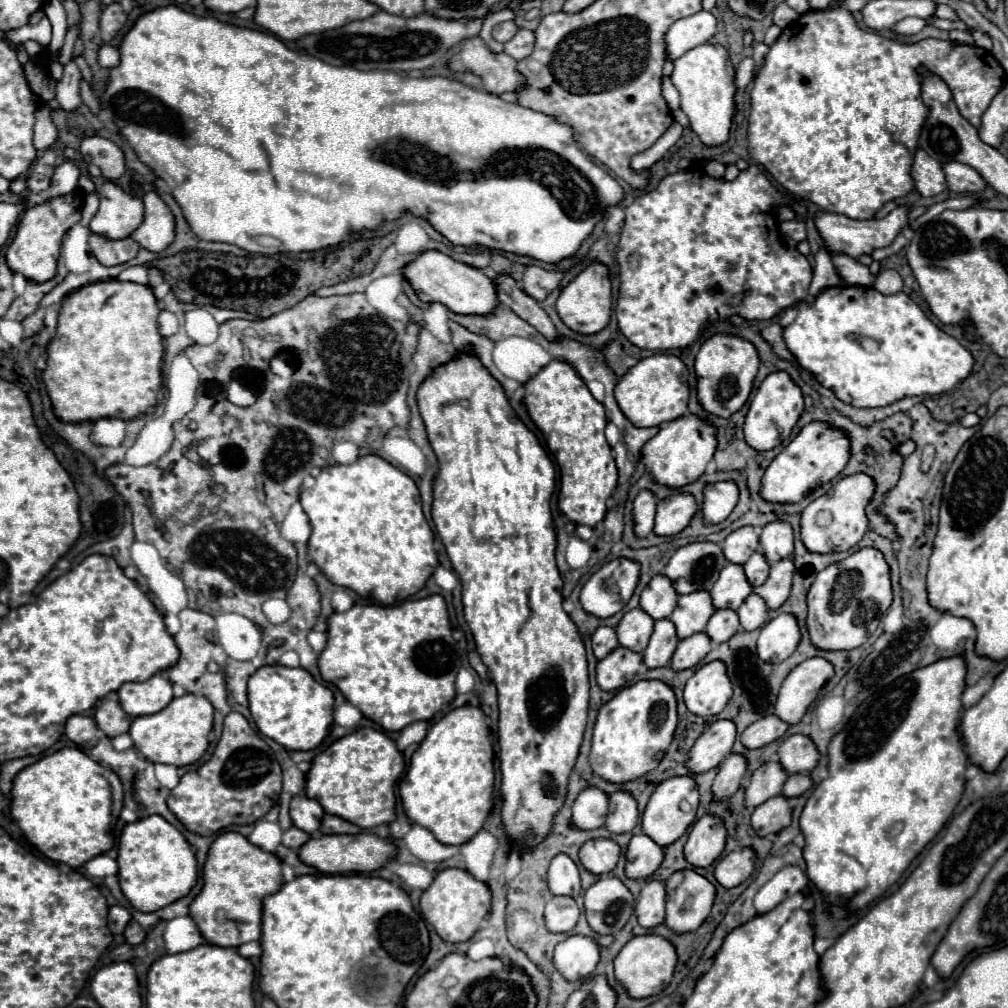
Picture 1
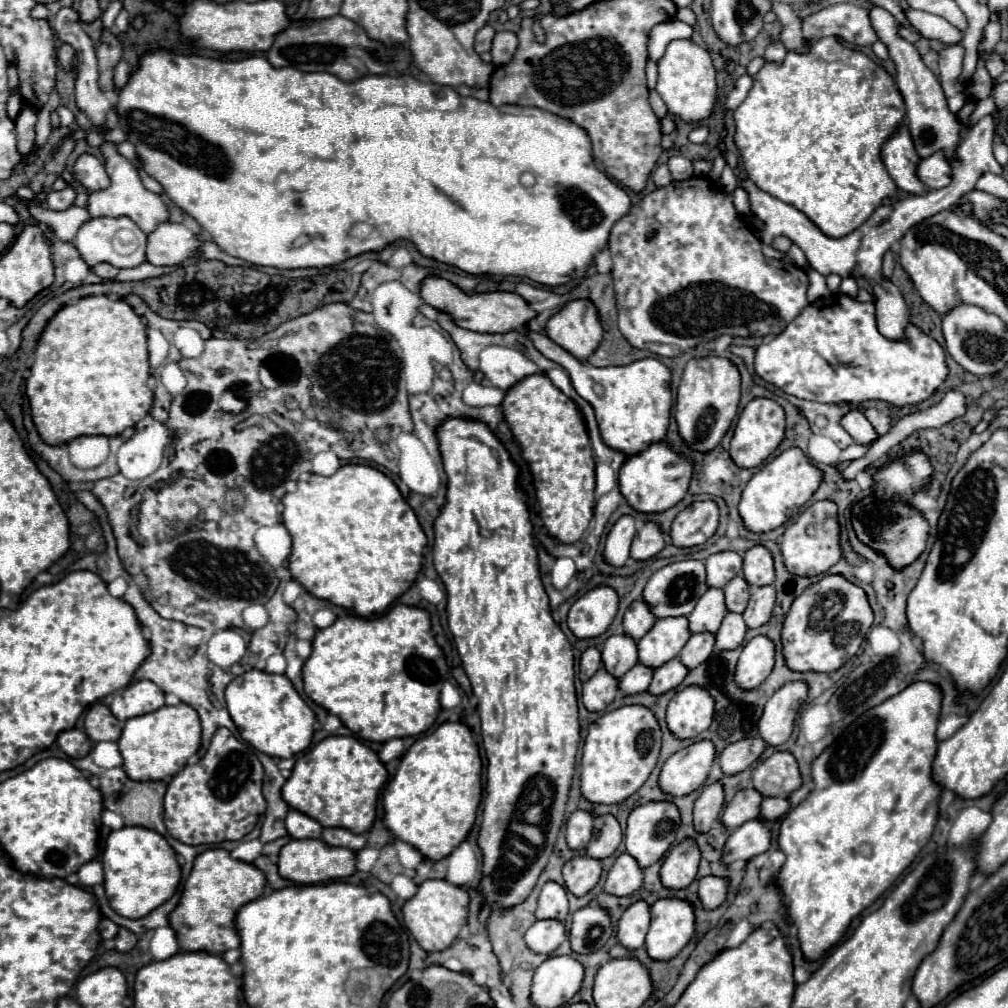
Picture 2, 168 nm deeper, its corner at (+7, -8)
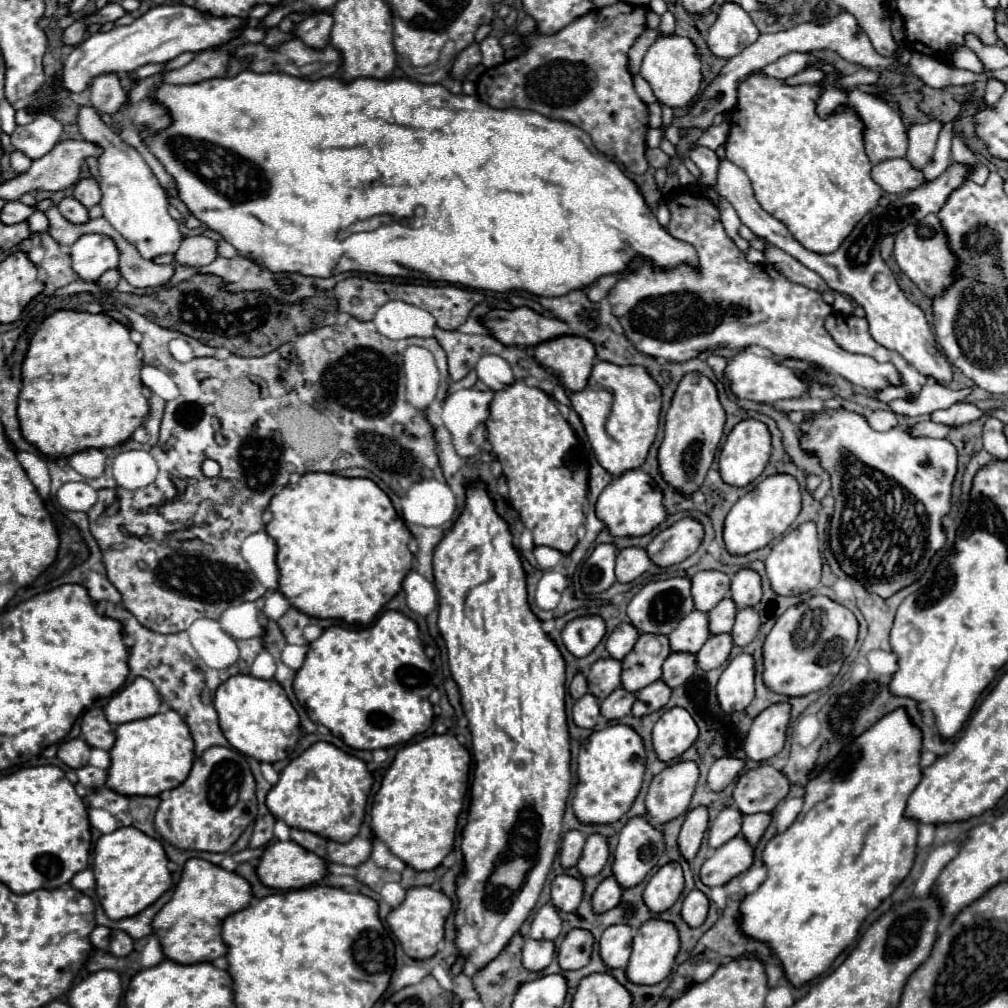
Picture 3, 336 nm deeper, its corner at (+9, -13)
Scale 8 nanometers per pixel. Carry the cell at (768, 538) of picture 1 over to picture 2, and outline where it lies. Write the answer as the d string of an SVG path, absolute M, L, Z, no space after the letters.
M761 545L751 547L743 557L743 579L751 587L763 587L763 585L771 585L773 577L775 573L773 573L771 553Z

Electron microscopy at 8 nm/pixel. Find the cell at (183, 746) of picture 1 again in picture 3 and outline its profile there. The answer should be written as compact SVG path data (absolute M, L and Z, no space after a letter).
M175 710L119 724L115 734L117 742L109 752L111 768L107 778L107 786L111 786L111 790L127 796L157 796L163 790L179 786L191 772L195 744L187 722Z

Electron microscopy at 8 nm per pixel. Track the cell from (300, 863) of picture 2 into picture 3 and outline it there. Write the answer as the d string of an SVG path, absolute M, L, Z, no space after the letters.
M273 842L261 856L257 874L261 882L269 888L297 890L321 882L329 870L329 862L303 850L295 842Z

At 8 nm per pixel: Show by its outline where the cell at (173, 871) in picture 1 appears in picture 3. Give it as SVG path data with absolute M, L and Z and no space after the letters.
M123 826L111 834L103 834L95 844L93 872L97 880L97 896L105 914L111 920L131 918L161 898L171 888L167 862L169 860L161 842L141 830Z

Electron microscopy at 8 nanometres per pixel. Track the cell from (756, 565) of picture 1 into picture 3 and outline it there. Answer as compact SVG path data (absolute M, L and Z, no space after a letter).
M723 598L723 600L709 612L709 628L711 628L711 634L729 632L731 626L735 624L735 614L737 614L735 602L731 602L731 598Z

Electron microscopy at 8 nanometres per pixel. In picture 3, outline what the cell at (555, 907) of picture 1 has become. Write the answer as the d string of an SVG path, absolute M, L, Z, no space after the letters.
M527 938L523 946L523 966L527 970L543 970L555 956L553 940L533 940Z

